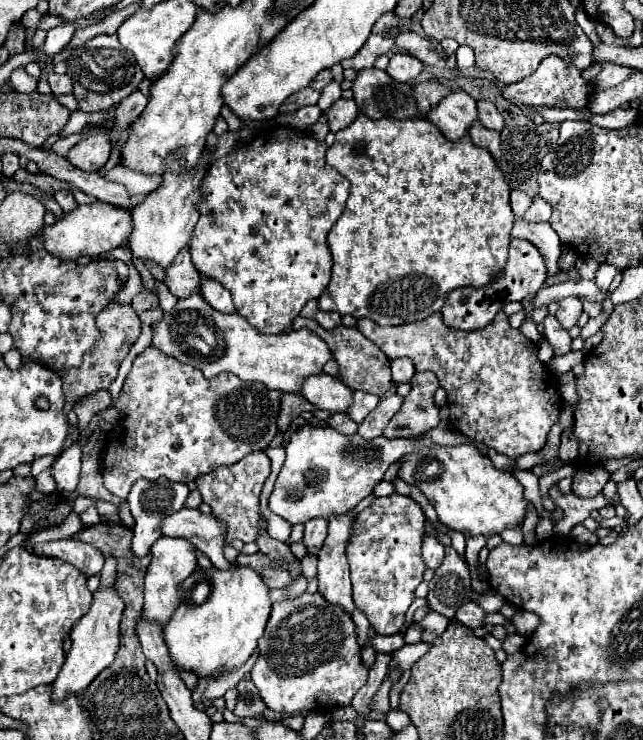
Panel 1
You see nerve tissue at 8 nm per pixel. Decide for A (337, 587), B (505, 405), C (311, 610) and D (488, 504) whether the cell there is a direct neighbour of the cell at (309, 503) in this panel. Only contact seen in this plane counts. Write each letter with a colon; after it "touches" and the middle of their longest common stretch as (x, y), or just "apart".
A: touches (339, 514)
B: touches (457, 430)
C: apart
D: touches (432, 445)

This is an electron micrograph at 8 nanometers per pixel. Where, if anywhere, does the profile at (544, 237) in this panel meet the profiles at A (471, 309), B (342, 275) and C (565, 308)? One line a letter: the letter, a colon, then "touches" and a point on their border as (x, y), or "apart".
A: touches (537, 249)
B: touches (511, 228)
C: apart

